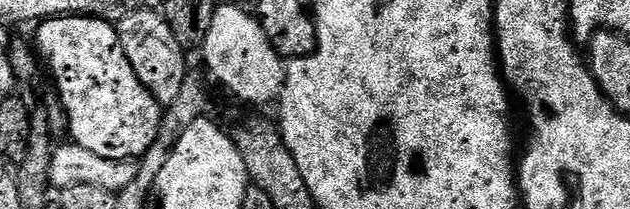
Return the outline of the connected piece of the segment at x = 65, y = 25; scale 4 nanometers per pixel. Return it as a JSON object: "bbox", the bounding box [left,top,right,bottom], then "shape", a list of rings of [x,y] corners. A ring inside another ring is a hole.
{"bbox":[36,16,164,160],"shape":[[[59,16],[45,19],[37,27],[36,50],[49,77],[50,74],[54,77],[54,86],[58,89],[57,101],[66,111],[68,134],[71,134],[69,137],[97,156],[104,156],[104,160],[138,160],[156,140],[164,108],[154,99],[152,92],[140,84],[136,72],[132,72],[132,64],[128,64],[128,56],[124,56],[117,29],[98,17],[102,16]]]}

